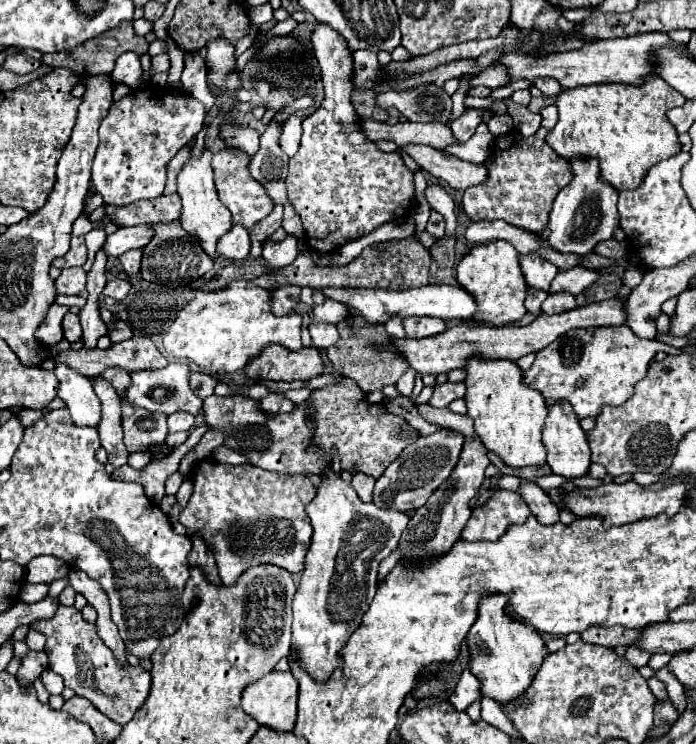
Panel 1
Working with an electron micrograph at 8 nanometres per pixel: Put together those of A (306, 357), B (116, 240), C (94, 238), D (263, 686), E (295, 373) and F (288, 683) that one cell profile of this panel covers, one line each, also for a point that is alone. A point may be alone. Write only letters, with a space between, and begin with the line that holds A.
A E
B
C
D F

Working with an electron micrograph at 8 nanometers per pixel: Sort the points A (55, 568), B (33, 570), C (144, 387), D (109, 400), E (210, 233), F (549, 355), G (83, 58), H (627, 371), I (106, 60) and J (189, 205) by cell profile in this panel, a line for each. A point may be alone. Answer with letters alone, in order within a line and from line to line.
A B
C
D
E J
F H
G I

